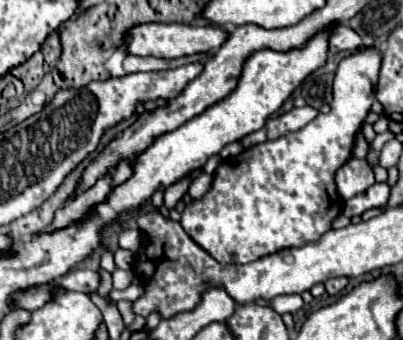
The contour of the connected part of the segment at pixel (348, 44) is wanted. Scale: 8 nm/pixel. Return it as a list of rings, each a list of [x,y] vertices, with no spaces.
[[[339,25],[329,35],[329,51],[331,53],[353,51],[359,47],[361,47],[361,37],[349,25]]]

